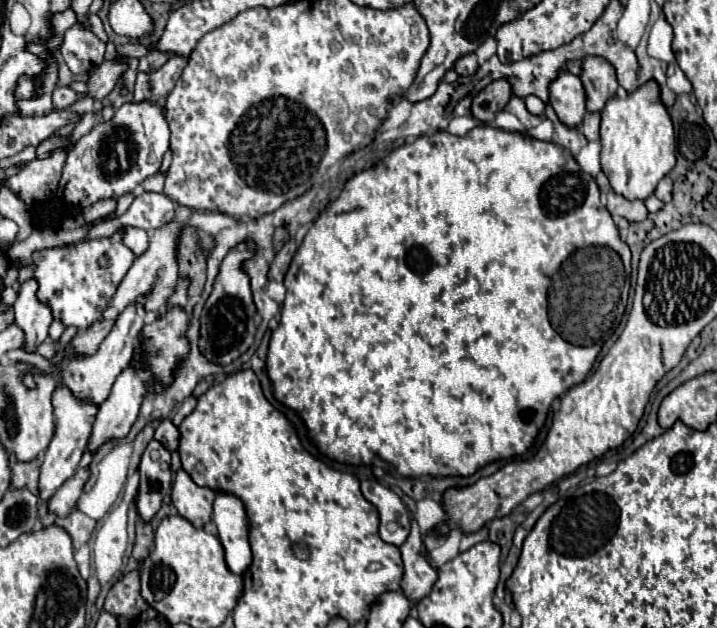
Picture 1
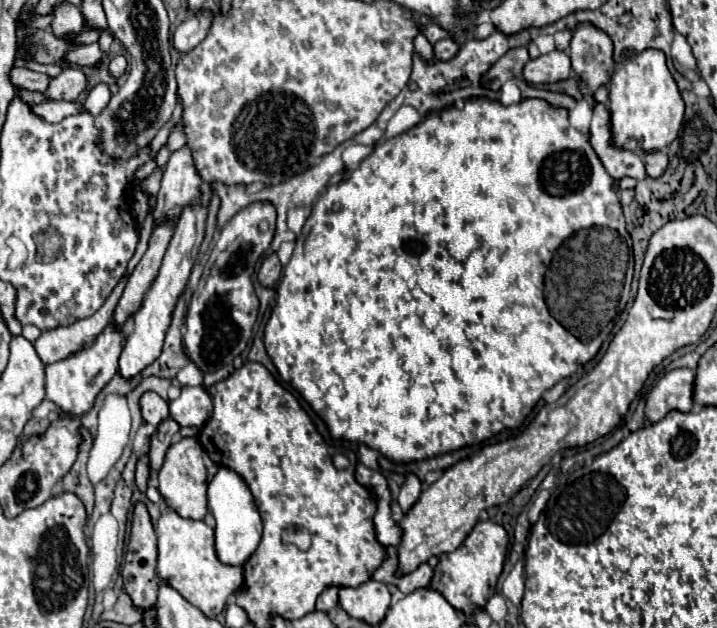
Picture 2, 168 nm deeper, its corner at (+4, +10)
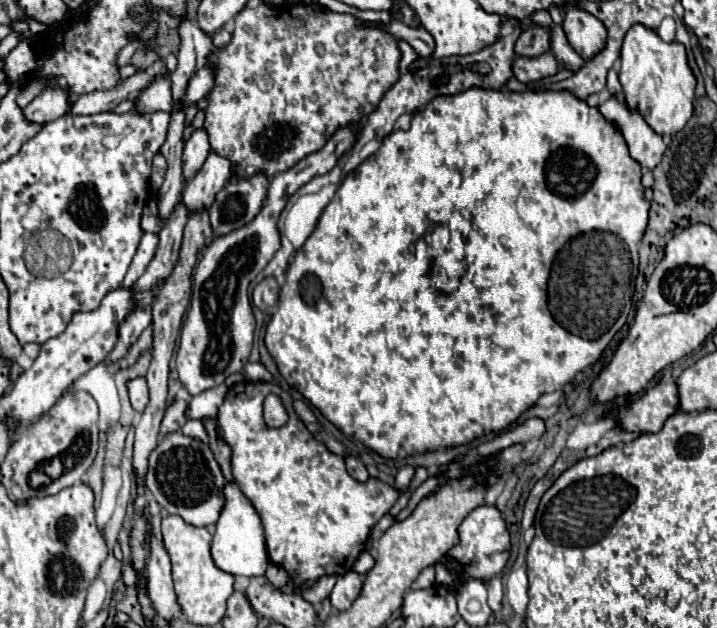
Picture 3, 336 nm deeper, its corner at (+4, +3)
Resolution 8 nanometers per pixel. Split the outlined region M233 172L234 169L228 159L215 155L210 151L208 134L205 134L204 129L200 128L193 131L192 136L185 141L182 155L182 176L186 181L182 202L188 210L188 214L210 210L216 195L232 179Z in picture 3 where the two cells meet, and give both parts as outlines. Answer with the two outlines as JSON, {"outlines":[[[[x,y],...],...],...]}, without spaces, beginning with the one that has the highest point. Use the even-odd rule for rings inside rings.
{"outlines":[[[[204,129],[193,131],[183,148],[182,176],[185,181],[196,176],[196,173],[204,166],[210,152],[208,134],[205,134]]],[[[210,152],[196,176],[185,182],[182,202],[188,214],[210,210],[216,195],[232,179],[233,172],[234,169],[228,159]]]]}

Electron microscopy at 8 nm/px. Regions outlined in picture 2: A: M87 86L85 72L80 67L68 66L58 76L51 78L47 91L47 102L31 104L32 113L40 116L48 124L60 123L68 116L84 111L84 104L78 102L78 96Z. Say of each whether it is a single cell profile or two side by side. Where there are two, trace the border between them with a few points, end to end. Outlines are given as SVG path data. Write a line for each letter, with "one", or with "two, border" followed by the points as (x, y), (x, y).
A: two, border (77, 99), (62, 100), (47, 101)

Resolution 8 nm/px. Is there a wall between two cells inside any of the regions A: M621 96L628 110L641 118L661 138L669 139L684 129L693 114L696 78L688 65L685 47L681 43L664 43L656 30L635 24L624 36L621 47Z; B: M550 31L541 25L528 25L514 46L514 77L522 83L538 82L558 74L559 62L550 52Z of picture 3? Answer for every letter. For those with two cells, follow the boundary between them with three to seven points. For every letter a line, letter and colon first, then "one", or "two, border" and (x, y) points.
A: one
B: two, border (549, 50), (533, 57), (518, 56), (515, 58)

